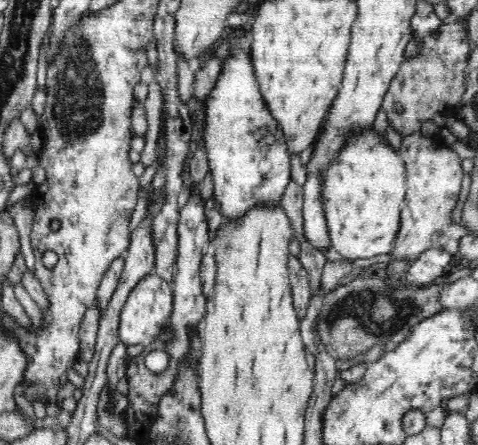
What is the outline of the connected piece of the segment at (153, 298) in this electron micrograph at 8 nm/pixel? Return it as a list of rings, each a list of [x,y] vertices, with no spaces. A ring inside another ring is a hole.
[[[155,273],[145,276],[130,291],[121,314],[119,314],[119,332],[118,339],[126,346],[141,344],[149,345],[158,339],[158,334],[165,328],[169,316],[172,315],[173,308],[173,292],[170,285]]]

